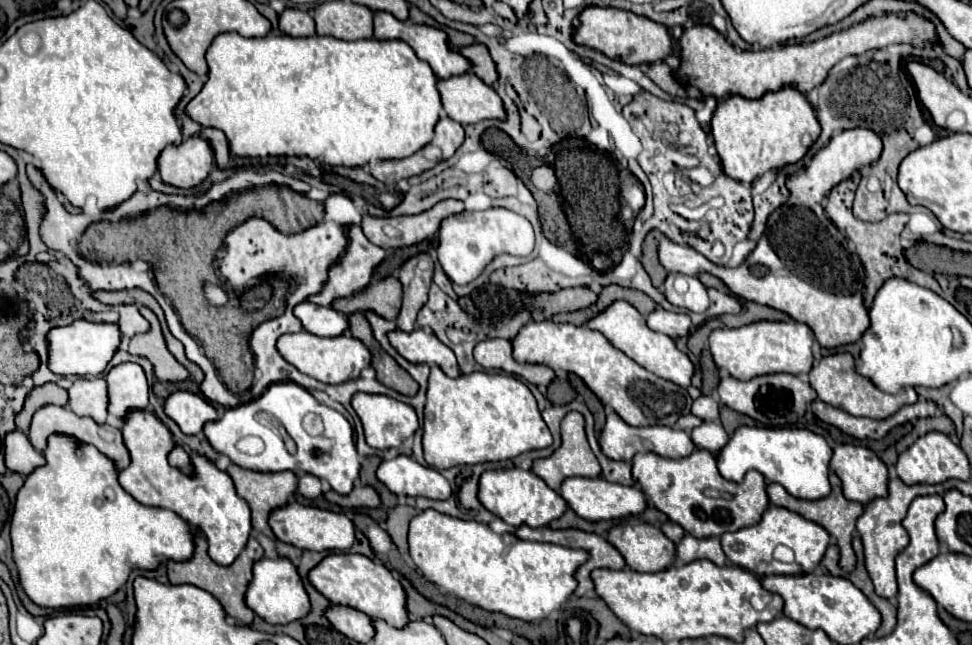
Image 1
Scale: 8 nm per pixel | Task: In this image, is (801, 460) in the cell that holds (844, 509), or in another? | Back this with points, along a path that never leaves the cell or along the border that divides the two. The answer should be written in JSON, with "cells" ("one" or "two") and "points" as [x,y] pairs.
{"cells":"two","points":[[767,482],[779,483],[793,497],[814,501],[826,497],[831,492],[828,478],[830,470]]}

